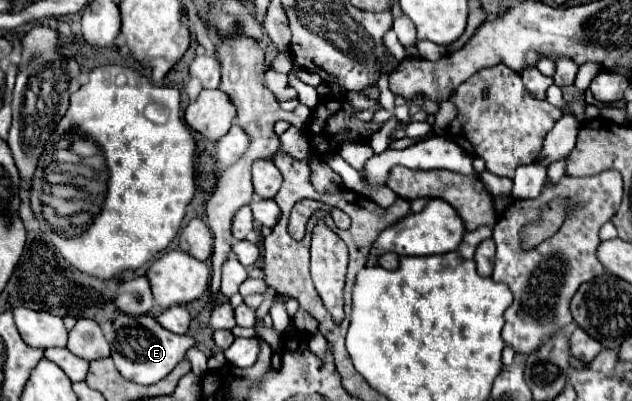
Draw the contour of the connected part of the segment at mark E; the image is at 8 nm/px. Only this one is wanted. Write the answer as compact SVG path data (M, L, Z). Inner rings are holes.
M128 316L128 332L124 334L124 328L120 330L118 326L112 332L112 360L120 374L136 384L156 384L162 380L170 370L184 360L184 354L190 346L194 346L192 336L178 336L162 326L158 326L156 318L152 316ZM118 344L118 346L116 346Z

